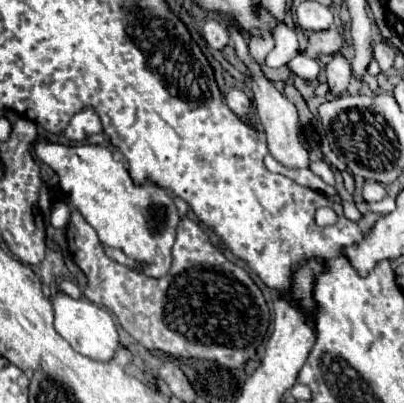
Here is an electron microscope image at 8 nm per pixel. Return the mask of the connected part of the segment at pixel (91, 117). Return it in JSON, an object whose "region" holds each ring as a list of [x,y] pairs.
{"region":[[[84,107],[82,111],[78,111],[64,131],[66,139],[70,141],[84,141],[92,133],[102,133],[102,123],[94,107]]]}

